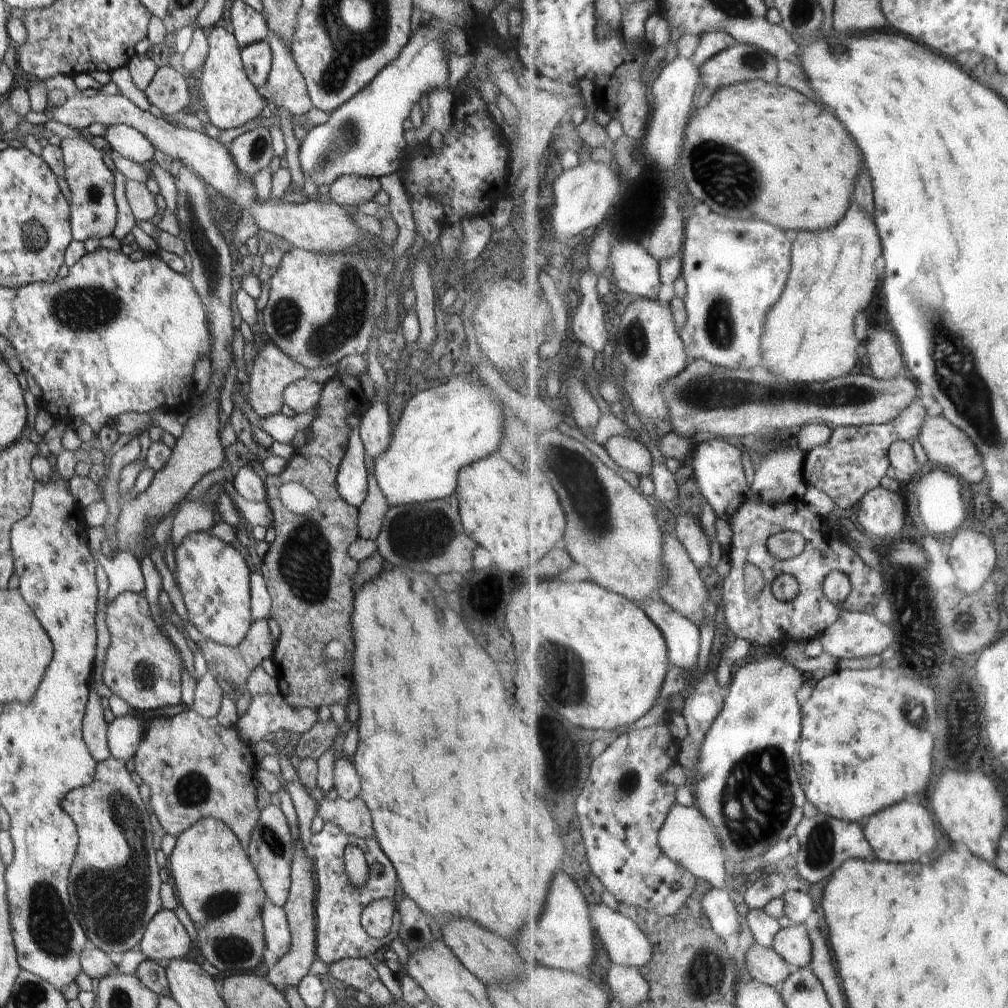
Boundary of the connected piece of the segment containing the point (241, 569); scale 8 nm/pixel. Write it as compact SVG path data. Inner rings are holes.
M207 531L192 532L174 548L176 586L182 593L188 620L203 638L220 646L238 646L250 626L250 570L243 556Z

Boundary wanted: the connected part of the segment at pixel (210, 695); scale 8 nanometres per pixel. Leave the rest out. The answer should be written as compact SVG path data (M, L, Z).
M206 673L197 679L194 702L190 709L194 710L196 714L200 714L202 718L214 718L221 708L222 697L218 681Z

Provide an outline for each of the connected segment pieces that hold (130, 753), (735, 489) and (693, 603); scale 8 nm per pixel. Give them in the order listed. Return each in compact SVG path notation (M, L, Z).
M128 713L122 718L115 718L107 730L110 756L114 760L128 762L136 754L142 736L142 721L138 716Z
M707 437L696 444L695 451L691 456L693 474L700 492L720 518L732 520L732 516L738 514L740 508L746 506L752 498L752 488L748 485L744 464L742 464L743 450L721 438Z
M666 533L666 556L664 556L664 562L668 566L670 576L668 576L668 582L660 590L663 600L666 600L672 608L680 610L684 616L687 616L696 624L706 624L708 622L706 604L710 602L710 590L708 590L708 586L706 586L695 560L690 556L686 546L684 546L684 542L673 533Z

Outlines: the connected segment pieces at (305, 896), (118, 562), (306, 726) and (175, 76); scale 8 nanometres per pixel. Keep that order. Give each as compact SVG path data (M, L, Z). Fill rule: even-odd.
M298 843L294 851L294 858L291 862L291 887L288 900L283 906L286 911L290 934L292 935L291 947L286 956L278 960L276 966L269 967L266 975L267 981L278 990L286 992L288 988L297 988L300 981L310 972L314 960L317 958L316 952L316 929L315 929L315 881L314 866L309 853Z
M128 550L117 553L109 559L100 552L96 556L96 563L102 566L109 580L106 594L106 604L114 602L114 598L122 592L130 591L145 594L144 577L140 569L140 561Z
M279 690L270 694L252 695L252 702L247 712L235 725L238 736L246 744L256 744L278 730L290 732L308 732L316 726L318 711L312 708L290 708Z
M171 66L157 68L152 82L144 90L148 102L159 108L162 114L176 114L190 102L190 86L185 76Z

